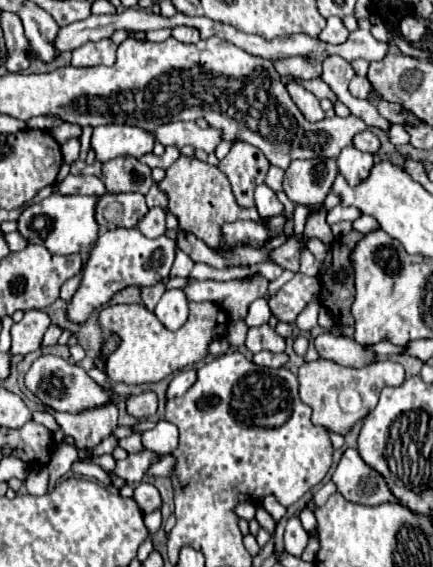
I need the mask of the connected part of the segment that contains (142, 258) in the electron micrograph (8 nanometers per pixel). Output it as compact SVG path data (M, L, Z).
M138 229L104 231L96 239L96 243L90 251L90 259L88 259L88 265L86 265L86 271L82 277L82 285L70 299L68 319L78 321L78 323L84 321L88 317L88 313L106 305L108 299L116 291L124 289L128 285L152 287L152 285L164 281L170 273L174 257L176 257L176 241L170 239L168 235L148 239L146 235L138 233Z

